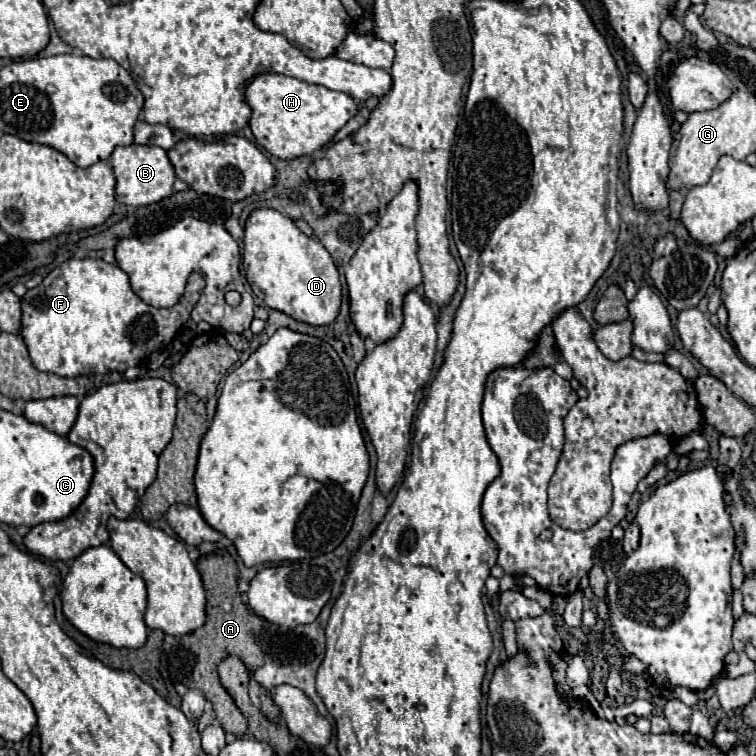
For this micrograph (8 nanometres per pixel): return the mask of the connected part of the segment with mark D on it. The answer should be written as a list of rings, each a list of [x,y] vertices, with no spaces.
[[[258,209],[246,221],[244,267],[254,295],[270,309],[308,325],[330,325],[340,315],[342,283],[338,269],[322,243],[304,235],[292,219],[274,209]]]

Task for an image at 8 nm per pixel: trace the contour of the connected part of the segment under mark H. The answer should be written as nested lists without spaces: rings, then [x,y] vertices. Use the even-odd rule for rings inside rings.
[[[278,73],[258,75],[246,89],[246,101],[252,107],[250,129],[256,141],[282,161],[306,157],[322,149],[358,113],[358,105],[350,95]]]

